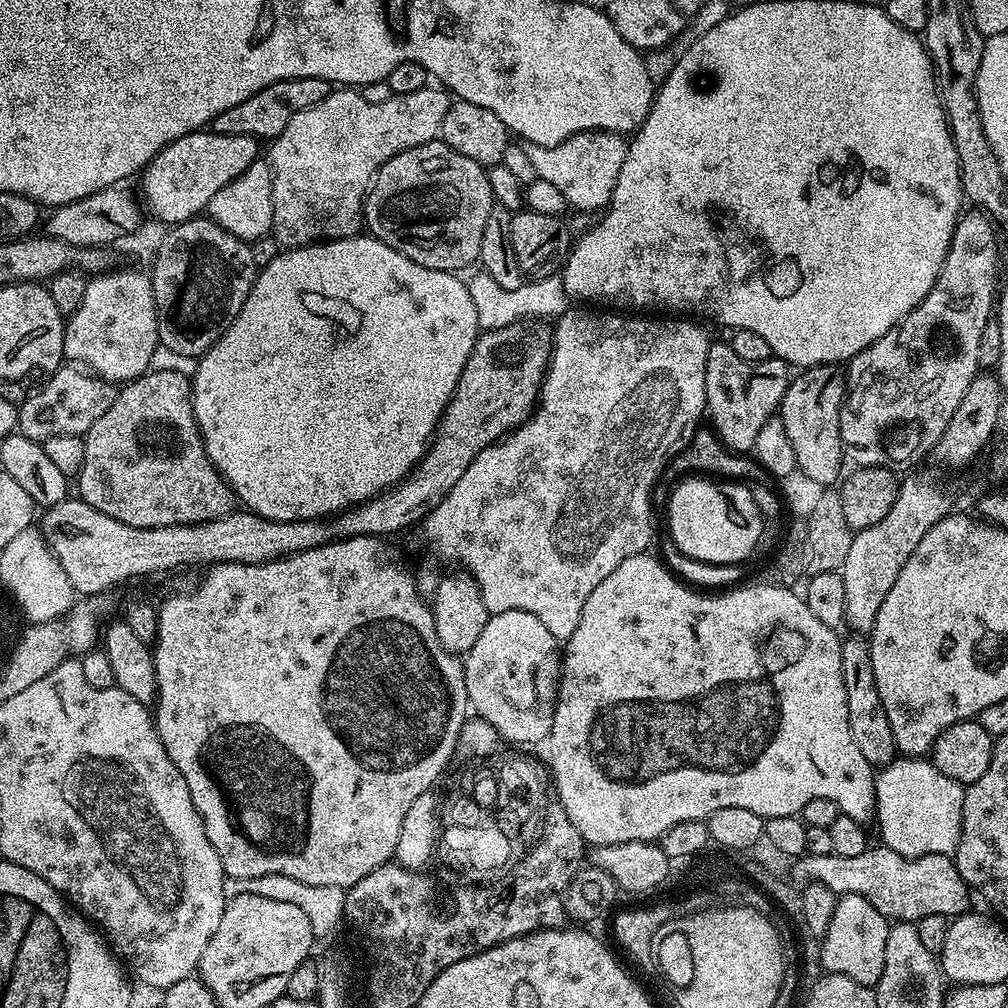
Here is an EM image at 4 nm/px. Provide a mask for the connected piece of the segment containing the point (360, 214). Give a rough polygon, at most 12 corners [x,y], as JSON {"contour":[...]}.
{"contour":[[344,86],[271,141],[281,249],[361,235],[394,154],[437,139],[450,96]]}

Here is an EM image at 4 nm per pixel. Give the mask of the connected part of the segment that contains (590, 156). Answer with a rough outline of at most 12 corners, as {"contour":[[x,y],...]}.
{"contour":[[618,132],[528,144],[537,177],[569,209],[612,201],[628,146]]}

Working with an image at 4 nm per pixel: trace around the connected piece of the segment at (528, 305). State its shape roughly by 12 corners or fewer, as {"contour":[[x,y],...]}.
{"contour":[[561,273],[505,290],[467,281],[481,331],[558,318],[570,307]]}

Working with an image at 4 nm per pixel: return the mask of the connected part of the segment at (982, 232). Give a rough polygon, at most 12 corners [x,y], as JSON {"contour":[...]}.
{"contour":[[961,215],[940,277],[846,364],[844,455],[927,457],[994,316],[1000,244]]}

